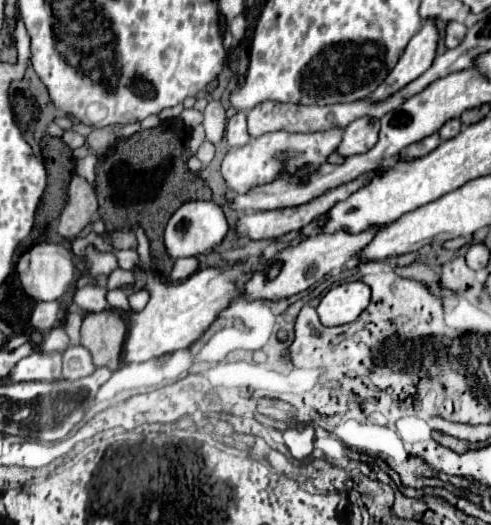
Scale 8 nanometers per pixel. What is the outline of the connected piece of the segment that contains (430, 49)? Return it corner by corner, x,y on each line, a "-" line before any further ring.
425,20
423,28
409,40
403,56
389,72
389,76
367,96
369,102
381,102
393,96
397,90
419,78
433,62
437,54
437,28
433,20

